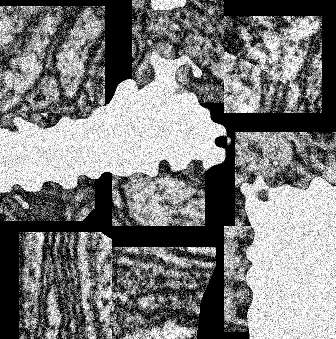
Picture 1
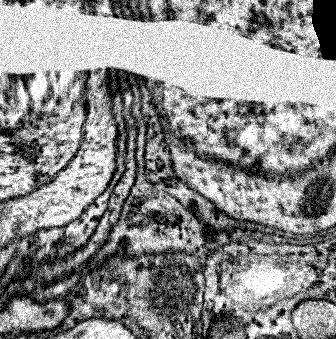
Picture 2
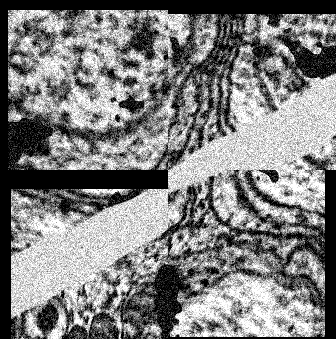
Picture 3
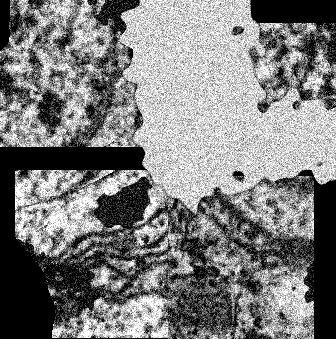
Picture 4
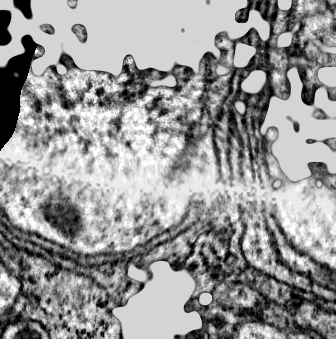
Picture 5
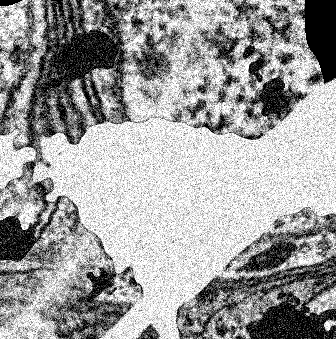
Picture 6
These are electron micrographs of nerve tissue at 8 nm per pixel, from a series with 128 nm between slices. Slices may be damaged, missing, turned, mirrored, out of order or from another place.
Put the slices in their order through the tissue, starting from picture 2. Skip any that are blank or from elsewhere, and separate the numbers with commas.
2, 4, 3, 5, 6, 1

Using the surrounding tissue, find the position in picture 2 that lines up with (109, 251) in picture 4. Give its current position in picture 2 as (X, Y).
(27, 285)

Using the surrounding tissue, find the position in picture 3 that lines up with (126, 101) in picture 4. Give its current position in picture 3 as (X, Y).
(234, 70)

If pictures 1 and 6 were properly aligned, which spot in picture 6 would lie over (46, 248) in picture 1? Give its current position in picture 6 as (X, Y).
(74, 21)

